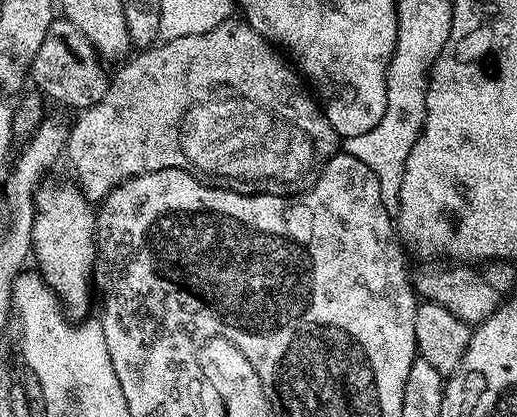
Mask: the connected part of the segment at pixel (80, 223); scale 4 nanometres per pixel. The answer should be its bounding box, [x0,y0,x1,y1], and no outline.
[32,184,96,309]

